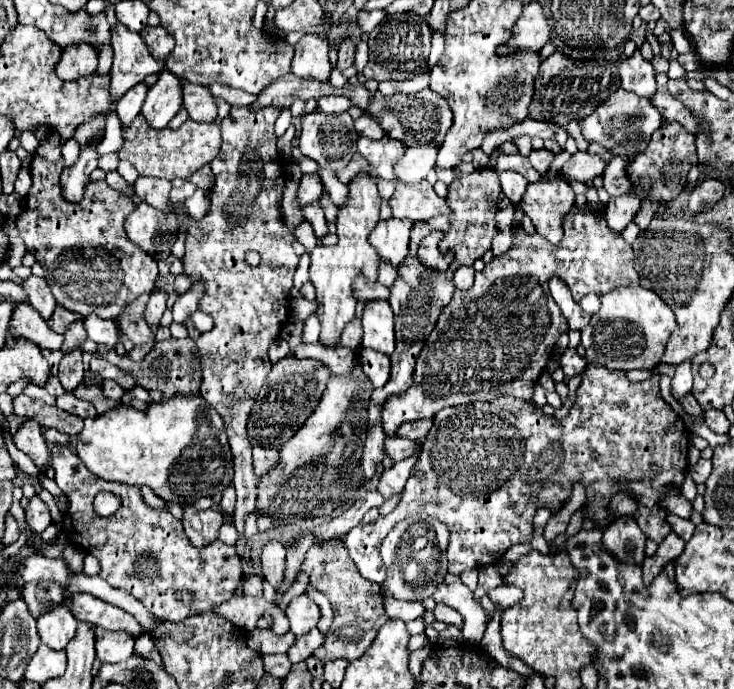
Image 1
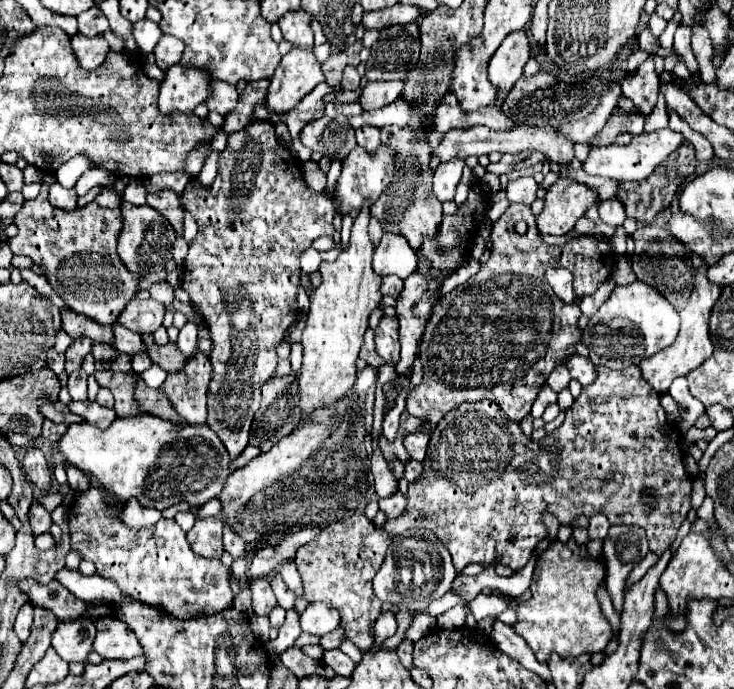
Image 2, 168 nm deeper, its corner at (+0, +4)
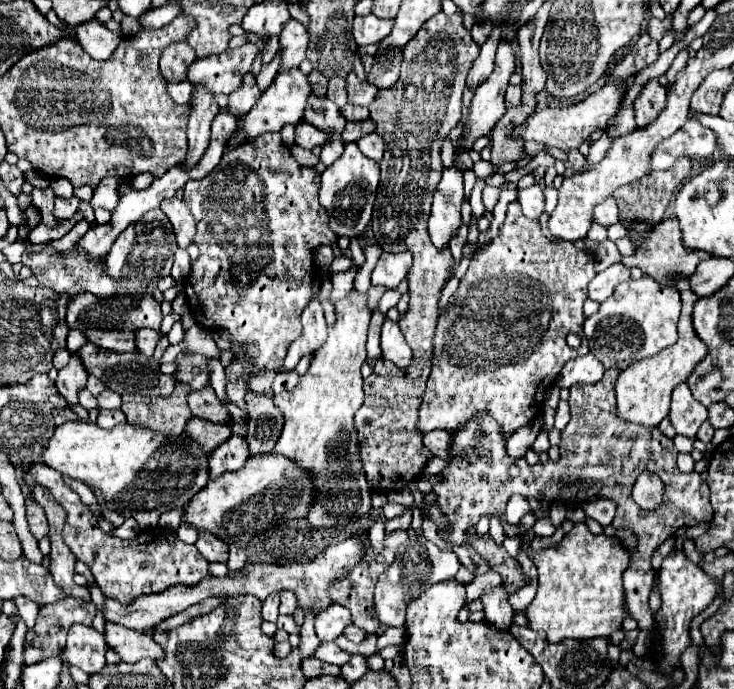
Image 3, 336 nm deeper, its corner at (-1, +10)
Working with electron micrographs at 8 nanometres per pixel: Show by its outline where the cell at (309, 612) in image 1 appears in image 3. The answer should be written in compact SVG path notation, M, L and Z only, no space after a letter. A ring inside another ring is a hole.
M330 604L326 610L320 610L318 616L314 618L314 628L316 636L320 640L334 640L336 636L342 634L342 630L350 624L350 612L348 608L340 604Z

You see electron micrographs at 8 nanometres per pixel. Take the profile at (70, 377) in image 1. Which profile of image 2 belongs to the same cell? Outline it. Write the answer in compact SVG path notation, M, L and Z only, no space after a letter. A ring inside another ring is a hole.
M75 370L73 374L69 374L67 388L73 400L87 400L87 374L83 370Z

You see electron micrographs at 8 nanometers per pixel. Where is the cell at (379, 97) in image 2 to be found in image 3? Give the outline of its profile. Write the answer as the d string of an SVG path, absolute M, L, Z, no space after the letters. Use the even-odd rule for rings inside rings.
M350 72L346 80L348 80L348 102L356 106L370 106L376 100L378 88L374 84L360 82L354 72Z

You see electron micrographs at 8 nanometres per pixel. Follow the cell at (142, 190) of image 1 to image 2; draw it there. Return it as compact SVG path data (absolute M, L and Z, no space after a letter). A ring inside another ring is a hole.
M165 188L165 190L149 194L147 204L169 220L177 236L183 236L183 208L181 208L179 196L173 190Z

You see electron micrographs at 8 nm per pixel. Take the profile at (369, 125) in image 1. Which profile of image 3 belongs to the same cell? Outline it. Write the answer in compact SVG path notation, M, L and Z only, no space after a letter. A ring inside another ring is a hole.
M376 132L366 134L356 144L358 144L358 148L362 150L364 156L368 156L368 158L372 158L376 162L382 160L382 154L384 154L384 138L380 134L376 134Z

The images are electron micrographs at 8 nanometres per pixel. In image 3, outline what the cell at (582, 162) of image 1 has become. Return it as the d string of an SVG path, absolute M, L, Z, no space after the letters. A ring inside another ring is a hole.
M690 118L684 124L684 128L680 128L678 132L674 132L674 136L658 144L650 160L650 172L668 170L674 164L674 160L680 156L704 158L704 156L712 156L716 150L718 148L714 142L714 132L698 124L698 120Z

